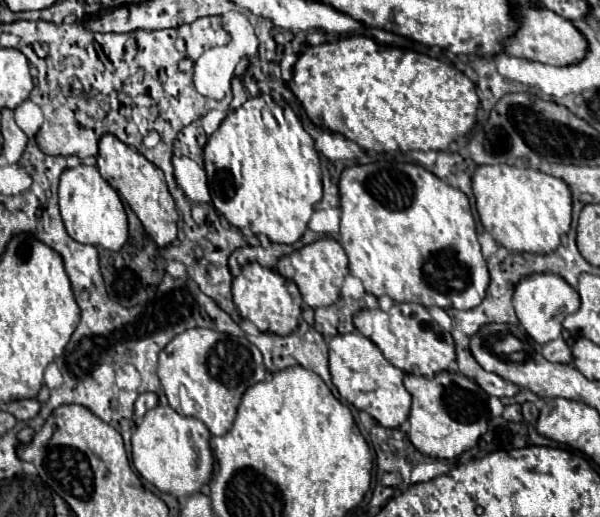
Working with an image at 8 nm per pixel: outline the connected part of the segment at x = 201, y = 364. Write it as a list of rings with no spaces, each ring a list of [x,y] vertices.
[[[191,328],[183,334],[177,334],[161,350],[157,374],[173,410],[177,410],[179,386],[185,386],[189,398],[195,400],[195,404],[199,406],[193,416],[199,418],[213,436],[221,436],[229,432],[243,392],[249,386],[263,382],[267,370],[263,366],[259,348],[247,338],[235,338],[207,328]]]

